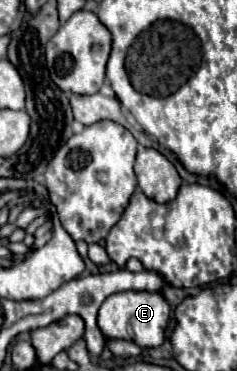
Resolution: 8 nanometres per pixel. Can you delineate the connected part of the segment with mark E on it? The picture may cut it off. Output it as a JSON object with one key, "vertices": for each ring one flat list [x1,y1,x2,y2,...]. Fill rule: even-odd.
{"vertices":[[119,292,109,296,99,308,99,328,107,340,129,340,143,348,155,348,165,340,165,326,169,320,169,306,161,294,155,292]]}

